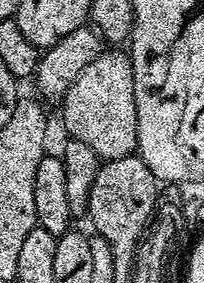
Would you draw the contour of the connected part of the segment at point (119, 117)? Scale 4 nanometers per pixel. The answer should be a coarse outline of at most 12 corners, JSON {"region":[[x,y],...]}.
{"region":[[101,52],[64,95],[64,128],[101,161],[137,151],[132,57]]}

